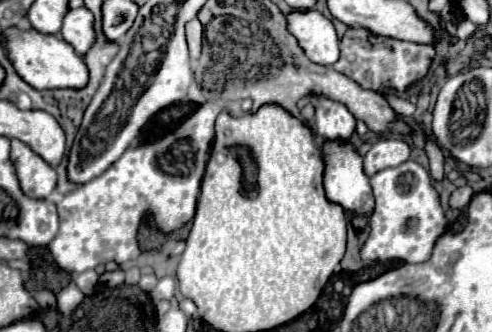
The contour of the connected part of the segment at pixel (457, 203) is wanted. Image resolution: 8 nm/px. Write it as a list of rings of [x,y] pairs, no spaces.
[[[458,187],[452,195],[450,195],[450,207],[452,209],[464,209],[468,203],[470,203],[470,199],[472,199],[472,195],[474,195],[474,191],[472,191],[472,187]]]

